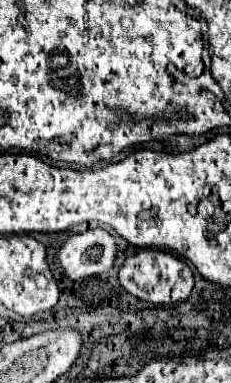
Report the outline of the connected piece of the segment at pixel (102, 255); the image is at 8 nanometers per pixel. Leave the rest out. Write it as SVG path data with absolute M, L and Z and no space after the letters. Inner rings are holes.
M90 228L80 234L68 236L58 248L60 272L68 280L98 276L112 268L116 258L116 242L104 228ZM90 250L98 250L96 256Z

